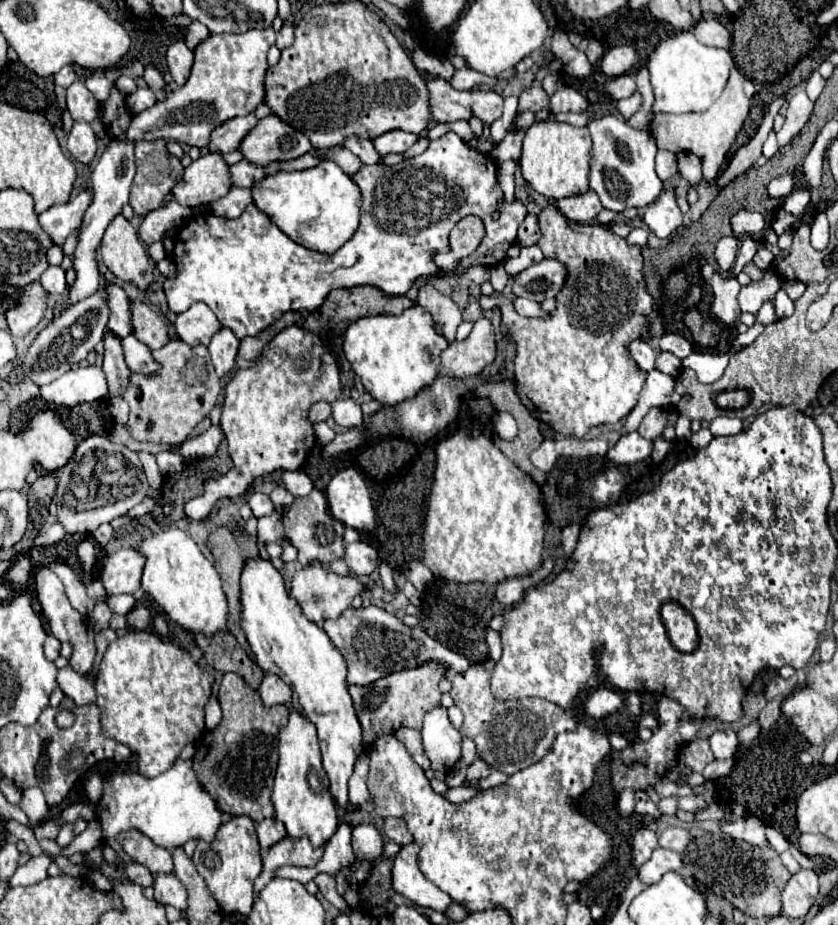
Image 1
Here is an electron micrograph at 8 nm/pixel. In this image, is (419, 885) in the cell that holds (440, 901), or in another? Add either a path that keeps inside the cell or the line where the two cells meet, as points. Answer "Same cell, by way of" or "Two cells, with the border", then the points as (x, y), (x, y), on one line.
Same cell, by way of (430, 893)

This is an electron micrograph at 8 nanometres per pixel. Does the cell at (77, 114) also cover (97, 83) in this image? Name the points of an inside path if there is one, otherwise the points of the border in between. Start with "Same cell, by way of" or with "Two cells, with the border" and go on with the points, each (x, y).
Two cells, with the border (82, 79), (82, 82), (85, 84), (85, 87), (89, 89), (89, 91), (95, 96), (95, 99), (97, 99), (97, 101), (99, 102)

